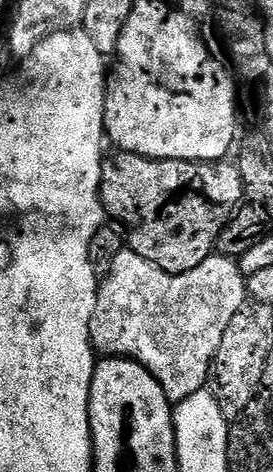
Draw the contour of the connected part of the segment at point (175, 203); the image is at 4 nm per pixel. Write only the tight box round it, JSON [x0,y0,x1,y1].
[100,151,246,276]

